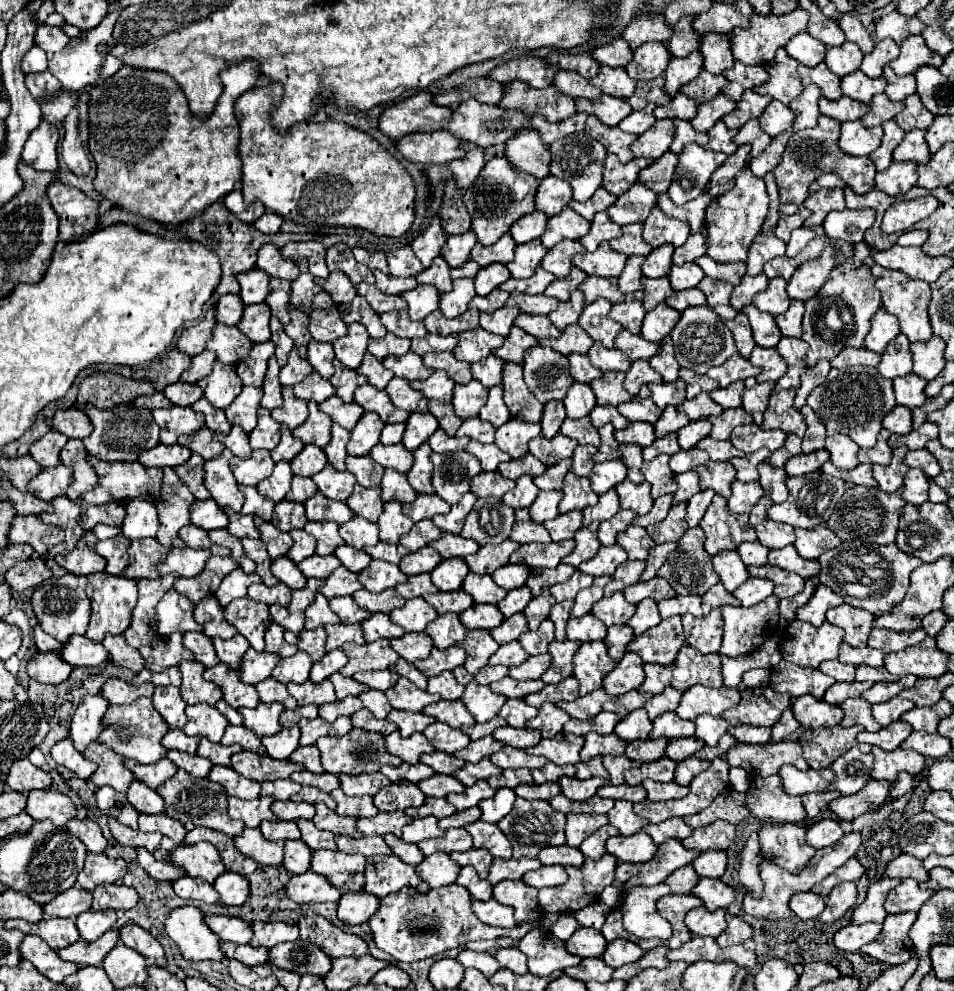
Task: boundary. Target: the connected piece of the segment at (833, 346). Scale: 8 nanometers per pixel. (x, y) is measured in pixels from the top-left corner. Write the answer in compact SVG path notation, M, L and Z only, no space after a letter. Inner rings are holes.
M862 243L856 249L856 257L846 261L844 265L836 267L830 275L830 279L822 285L816 297L808 299L804 303L806 313L802 321L802 339L810 345L806 353L806 363L812 367L820 359L834 359L844 347L862 347L864 337L870 329L870 319L874 317L876 309L880 309L880 291L874 287L874 277L870 273L870 267L862 263L862 259L870 253L870 249ZM826 313L836 313L840 317L840 323L826 321Z

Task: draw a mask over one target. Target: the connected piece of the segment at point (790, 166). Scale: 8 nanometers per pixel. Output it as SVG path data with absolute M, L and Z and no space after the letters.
M820 115L816 127L792 133L792 137L788 139L788 147L782 155L782 161L774 169L774 177L776 177L776 185L778 185L778 193L780 193L780 203L802 205L804 199L808 197L810 183L816 181L824 173L838 175L858 195L864 195L870 189L874 189L874 175L876 175L874 163L868 157L844 155L838 147L838 137L840 137L840 123L836 119L830 119L824 115Z

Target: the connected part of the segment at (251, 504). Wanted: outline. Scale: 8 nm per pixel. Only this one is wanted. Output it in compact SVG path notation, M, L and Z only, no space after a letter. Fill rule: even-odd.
M240 485L240 491L242 491L244 497L246 497L244 507L242 507L242 513L244 513L244 515L260 515L264 521L270 521L270 519L272 519L274 501L262 497L262 495L256 491L256 487Z

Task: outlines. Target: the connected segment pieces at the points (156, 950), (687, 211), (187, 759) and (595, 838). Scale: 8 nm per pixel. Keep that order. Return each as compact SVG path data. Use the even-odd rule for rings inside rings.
M128 923L120 929L120 941L124 945L128 945L130 949L142 953L150 963L158 965L158 967L166 967L166 957L164 957L164 949L162 945L140 925Z
M662 193L658 195L658 205L660 209L674 219L682 219L690 223L690 231L700 231L704 227L704 211L708 207L708 203L712 201L712 197L708 193L702 193L698 199L686 203L686 205L674 205L672 201L668 201L668 195Z
M168 751L166 755L176 767L188 771L192 777L208 777L210 769L212 769L212 761L210 759L204 759L200 755L188 755L188 753L182 753L182 751Z
M604 825L604 827L596 829L588 839L584 839L584 843L580 845L580 851L584 853L584 857L600 859L606 853L606 849L604 849L606 839L614 837L614 835L618 835L618 831L612 825Z

